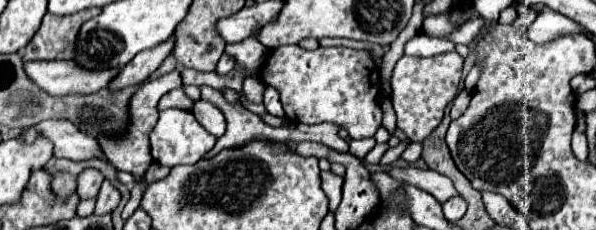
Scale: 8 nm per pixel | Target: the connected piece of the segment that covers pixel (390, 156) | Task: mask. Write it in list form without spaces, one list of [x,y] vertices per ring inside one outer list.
[[[399,142],[395,148],[389,148],[385,154],[383,154],[383,158],[381,158],[381,164],[383,166],[387,166],[387,164],[393,164],[401,154],[403,154],[403,150],[407,148],[407,142]]]

